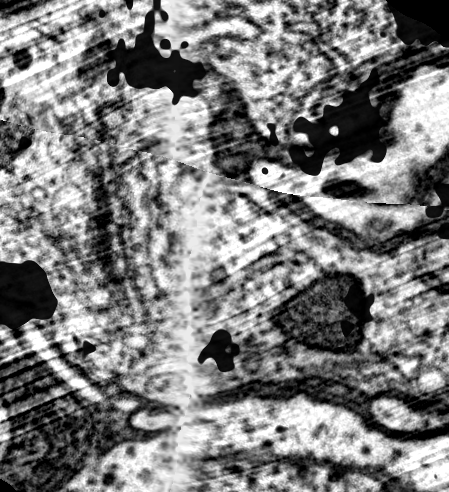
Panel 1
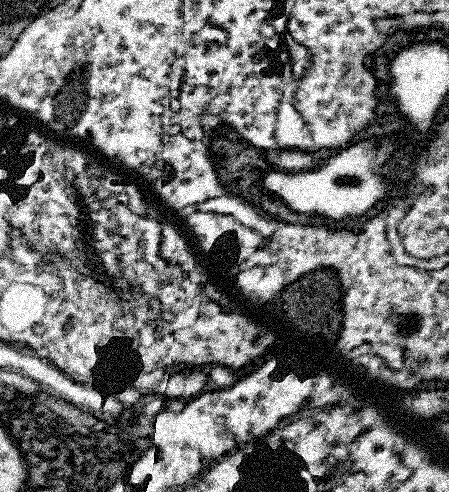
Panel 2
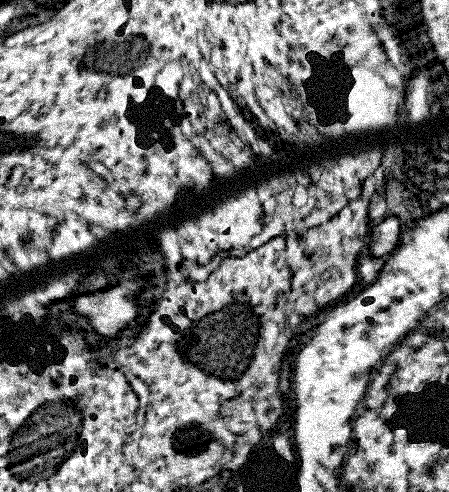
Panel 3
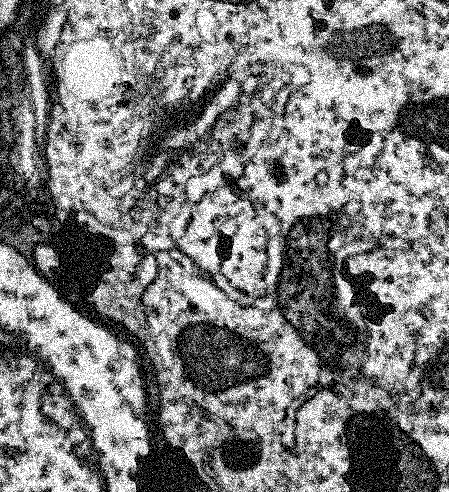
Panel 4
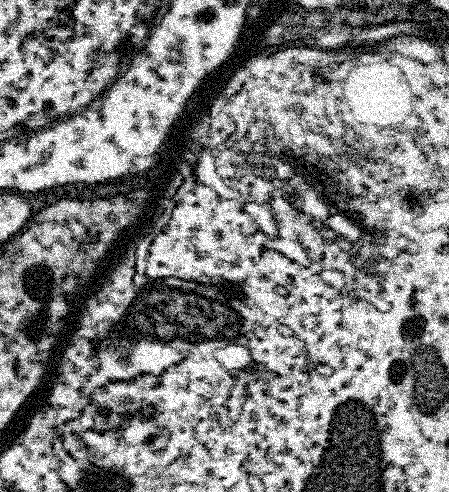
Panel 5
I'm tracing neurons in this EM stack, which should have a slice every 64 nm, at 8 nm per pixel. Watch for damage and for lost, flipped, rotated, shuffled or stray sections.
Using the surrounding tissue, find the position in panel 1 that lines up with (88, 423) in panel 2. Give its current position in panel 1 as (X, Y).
(69, 404)

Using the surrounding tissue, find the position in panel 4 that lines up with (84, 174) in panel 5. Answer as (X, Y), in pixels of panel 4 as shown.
(135, 398)

